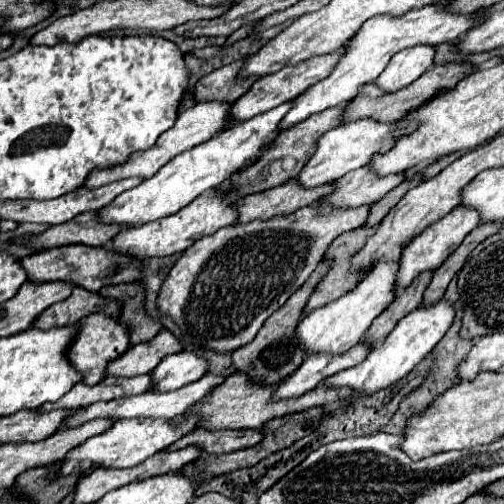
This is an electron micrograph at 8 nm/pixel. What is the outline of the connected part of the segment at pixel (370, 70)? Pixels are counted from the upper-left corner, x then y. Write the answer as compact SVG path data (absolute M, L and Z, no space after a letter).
M439 1L433 5L425 5L421 9L407 11L405 15L399 15L399 17L375 15L373 19L365 23L365 27L361 27L361 31L355 35L355 41L345 45L347 53L341 57L341 63L337 63L333 75L329 75L329 79L323 79L321 83L315 83L313 87L309 87L309 91L305 91L293 101L293 109L281 121L281 129L289 129L293 127L293 123L299 123L301 119L307 119L313 113L321 113L333 105L341 105L357 97L363 85L375 83L375 79L381 75L381 71L387 67L389 59L397 51L419 45L419 43L439 45L445 41L455 41L463 37L469 29L479 25L483 19L485 15L481 11L473 11L473 13L451 11L451 1Z

